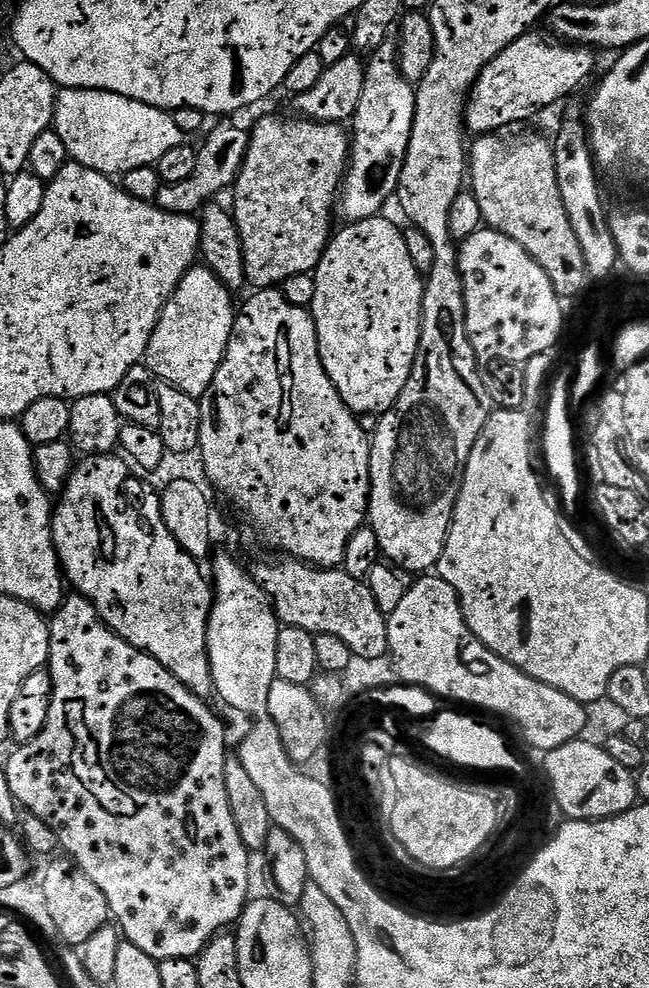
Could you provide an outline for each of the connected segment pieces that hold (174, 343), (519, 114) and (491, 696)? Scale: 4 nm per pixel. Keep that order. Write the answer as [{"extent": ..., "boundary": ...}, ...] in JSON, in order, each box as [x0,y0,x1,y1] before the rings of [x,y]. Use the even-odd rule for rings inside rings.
[{"extent":[146,266,237,378],"boundary":[[[193,266],[180,285],[174,290],[174,294],[164,304],[160,320],[156,329],[152,331],[152,337],[148,343],[148,355],[146,367],[153,377],[160,378],[167,368],[177,368],[180,372],[188,372],[199,364],[219,365],[224,358],[224,351],[232,337],[232,327],[236,325],[237,309],[232,308],[233,293],[228,291],[226,285],[214,275],[206,266]]]},{"extent":[466,34,597,134],"boundary":[[[529,34],[518,38],[494,62],[490,62],[480,77],[476,80],[468,97],[466,105],[466,124],[469,129],[473,128],[476,134],[496,134],[501,130],[508,130],[511,124],[520,124],[523,120],[532,120],[539,112],[544,112],[547,108],[559,105],[567,101],[573,94],[579,93],[579,88],[592,76],[592,71],[596,68],[597,53],[591,48],[581,48],[579,46],[565,46],[547,35],[536,36]]]},{"extent":[387,574,590,754],"boundary":[[[428,574],[417,580],[420,581],[415,581],[398,602],[398,610],[387,617],[390,661],[405,685],[426,688],[437,698],[445,696],[497,712],[513,720],[525,742],[532,748],[541,748],[544,754],[585,731],[590,717],[585,705],[530,678],[489,650],[468,628],[456,591],[439,575]]]}]

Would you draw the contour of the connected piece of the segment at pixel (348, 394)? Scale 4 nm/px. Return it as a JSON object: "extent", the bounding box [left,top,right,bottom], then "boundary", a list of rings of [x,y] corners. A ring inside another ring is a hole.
{"extent":[310,216,424,416],"boundary":[[[386,216],[353,221],[344,227],[348,228],[338,230],[329,239],[312,274],[315,294],[310,315],[316,326],[317,356],[348,409],[358,416],[380,416],[396,404],[412,378],[420,348],[424,283],[422,274],[410,258],[404,232]]]}

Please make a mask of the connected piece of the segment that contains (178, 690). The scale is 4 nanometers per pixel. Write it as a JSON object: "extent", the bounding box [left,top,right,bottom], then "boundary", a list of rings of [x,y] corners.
{"extent":[3,594,250,962],"boundary":[[[79,594],[69,595],[64,603],[61,604],[58,611],[51,617],[50,650],[52,651],[50,657],[52,705],[48,708],[46,726],[42,730],[42,734],[38,734],[38,738],[34,738],[28,744],[19,745],[19,747],[15,749],[17,752],[3,765],[6,770],[6,778],[10,782],[10,790],[14,794],[16,803],[21,809],[28,808],[24,810],[27,810],[31,815],[39,818],[43,824],[49,824],[54,830],[59,830],[58,840],[63,847],[64,844],[68,847],[67,855],[75,860],[76,865],[94,881],[94,886],[98,886],[98,890],[102,890],[102,894],[106,894],[106,902],[108,903],[108,911],[111,919],[118,925],[123,939],[127,941],[127,943],[138,946],[138,950],[143,950],[144,953],[150,954],[150,958],[154,958],[157,962],[169,960],[170,958],[182,958],[183,960],[193,959],[199,956],[202,949],[215,938],[217,932],[223,932],[229,926],[235,925],[237,921],[239,921],[240,915],[244,913],[244,908],[250,899],[250,893],[248,893],[248,856],[250,856],[250,850],[242,842],[242,838],[238,834],[238,826],[234,826],[234,814],[230,810],[230,798],[226,794],[226,762],[228,761],[228,756],[226,755],[226,751],[224,752],[224,736],[226,740],[225,721],[223,724],[223,722],[204,705],[207,703],[205,703],[201,697],[196,696],[182,682],[178,682],[178,678],[174,678],[174,674],[170,674],[170,670],[163,668],[149,652],[139,652],[137,648],[130,646],[124,641],[121,636],[110,631],[102,622],[102,618],[99,614],[94,610],[92,603],[84,596]]]}

